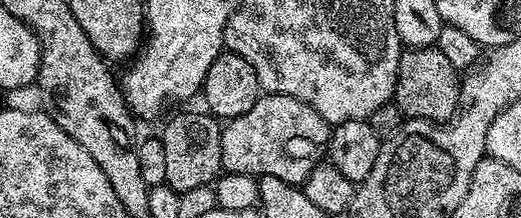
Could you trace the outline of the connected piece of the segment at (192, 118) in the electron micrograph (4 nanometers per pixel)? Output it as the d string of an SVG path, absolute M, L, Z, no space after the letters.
M207 111L201 112L180 112L168 125L164 132L159 133L162 146L166 149L166 178L165 184L169 184L176 192L181 193L186 190L194 190L198 186L209 186L221 175L222 169L222 134L220 133L222 124L217 117Z

